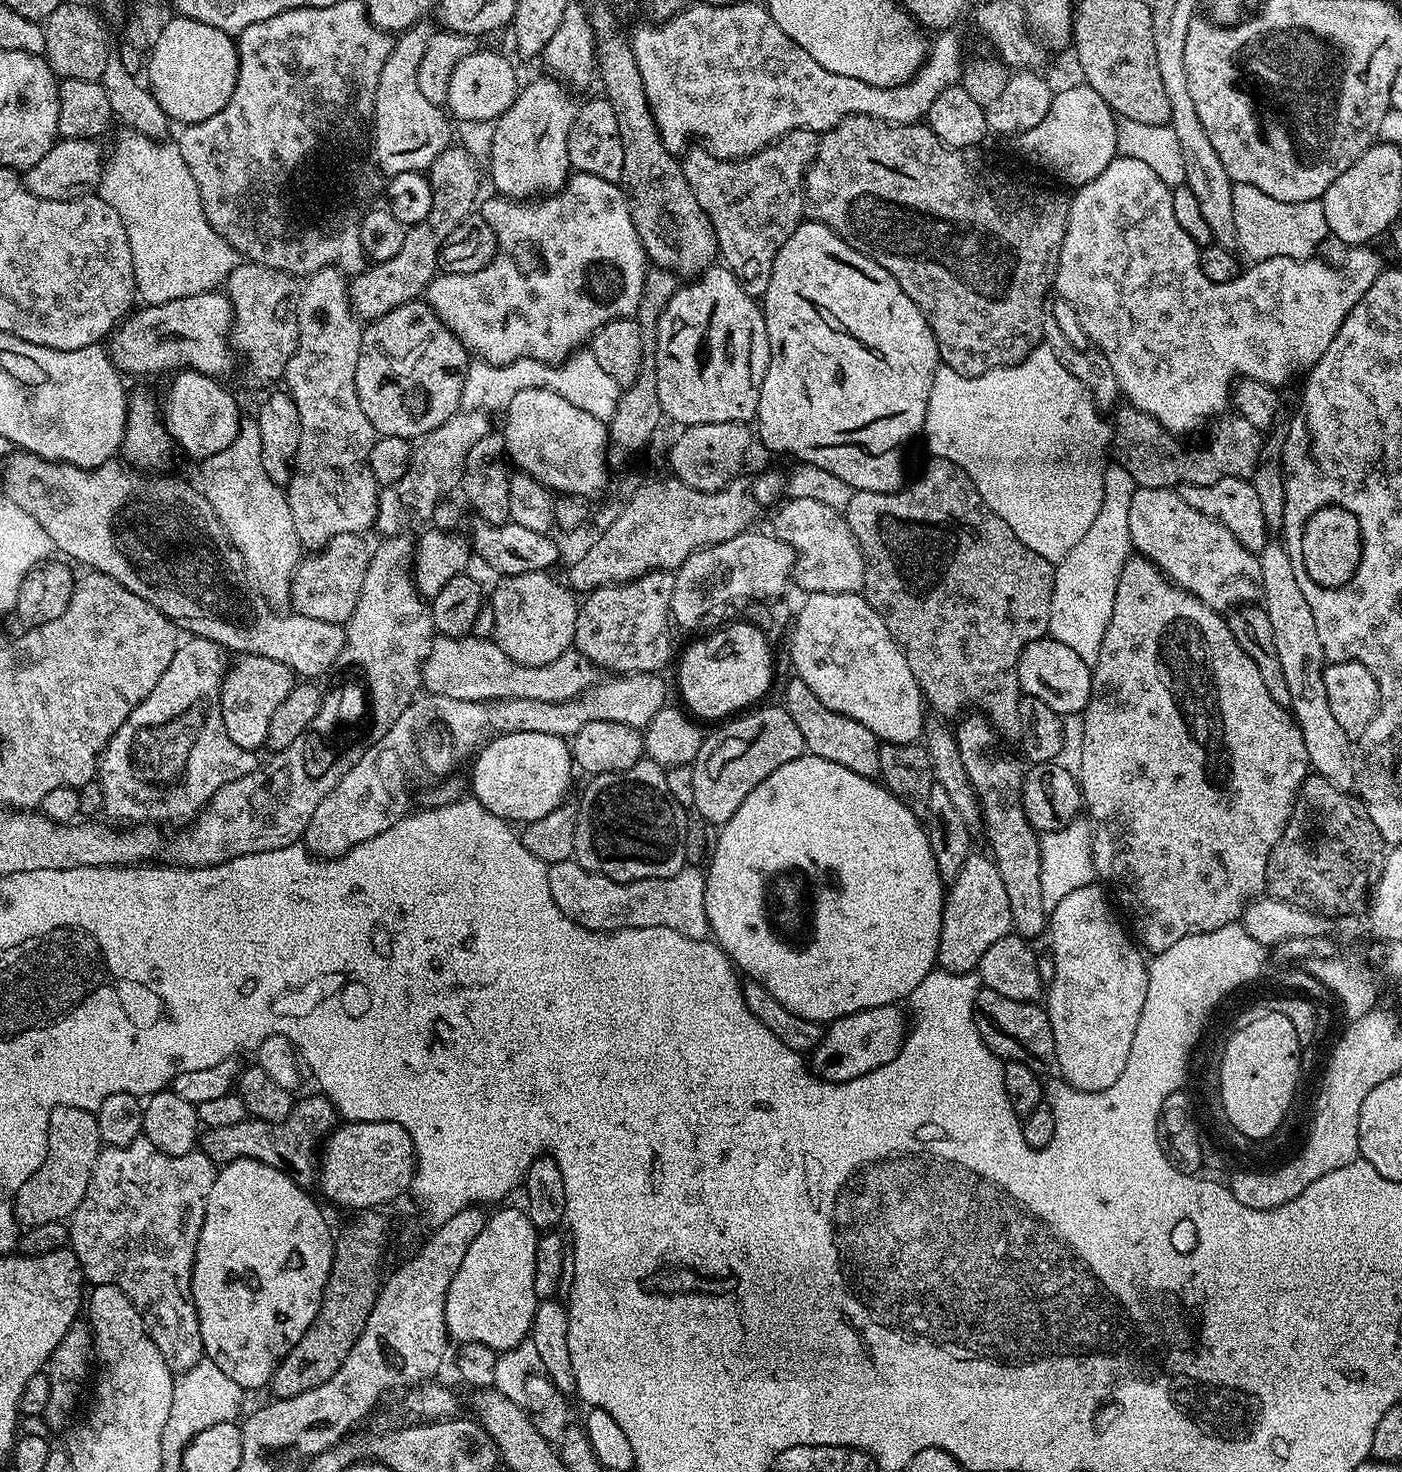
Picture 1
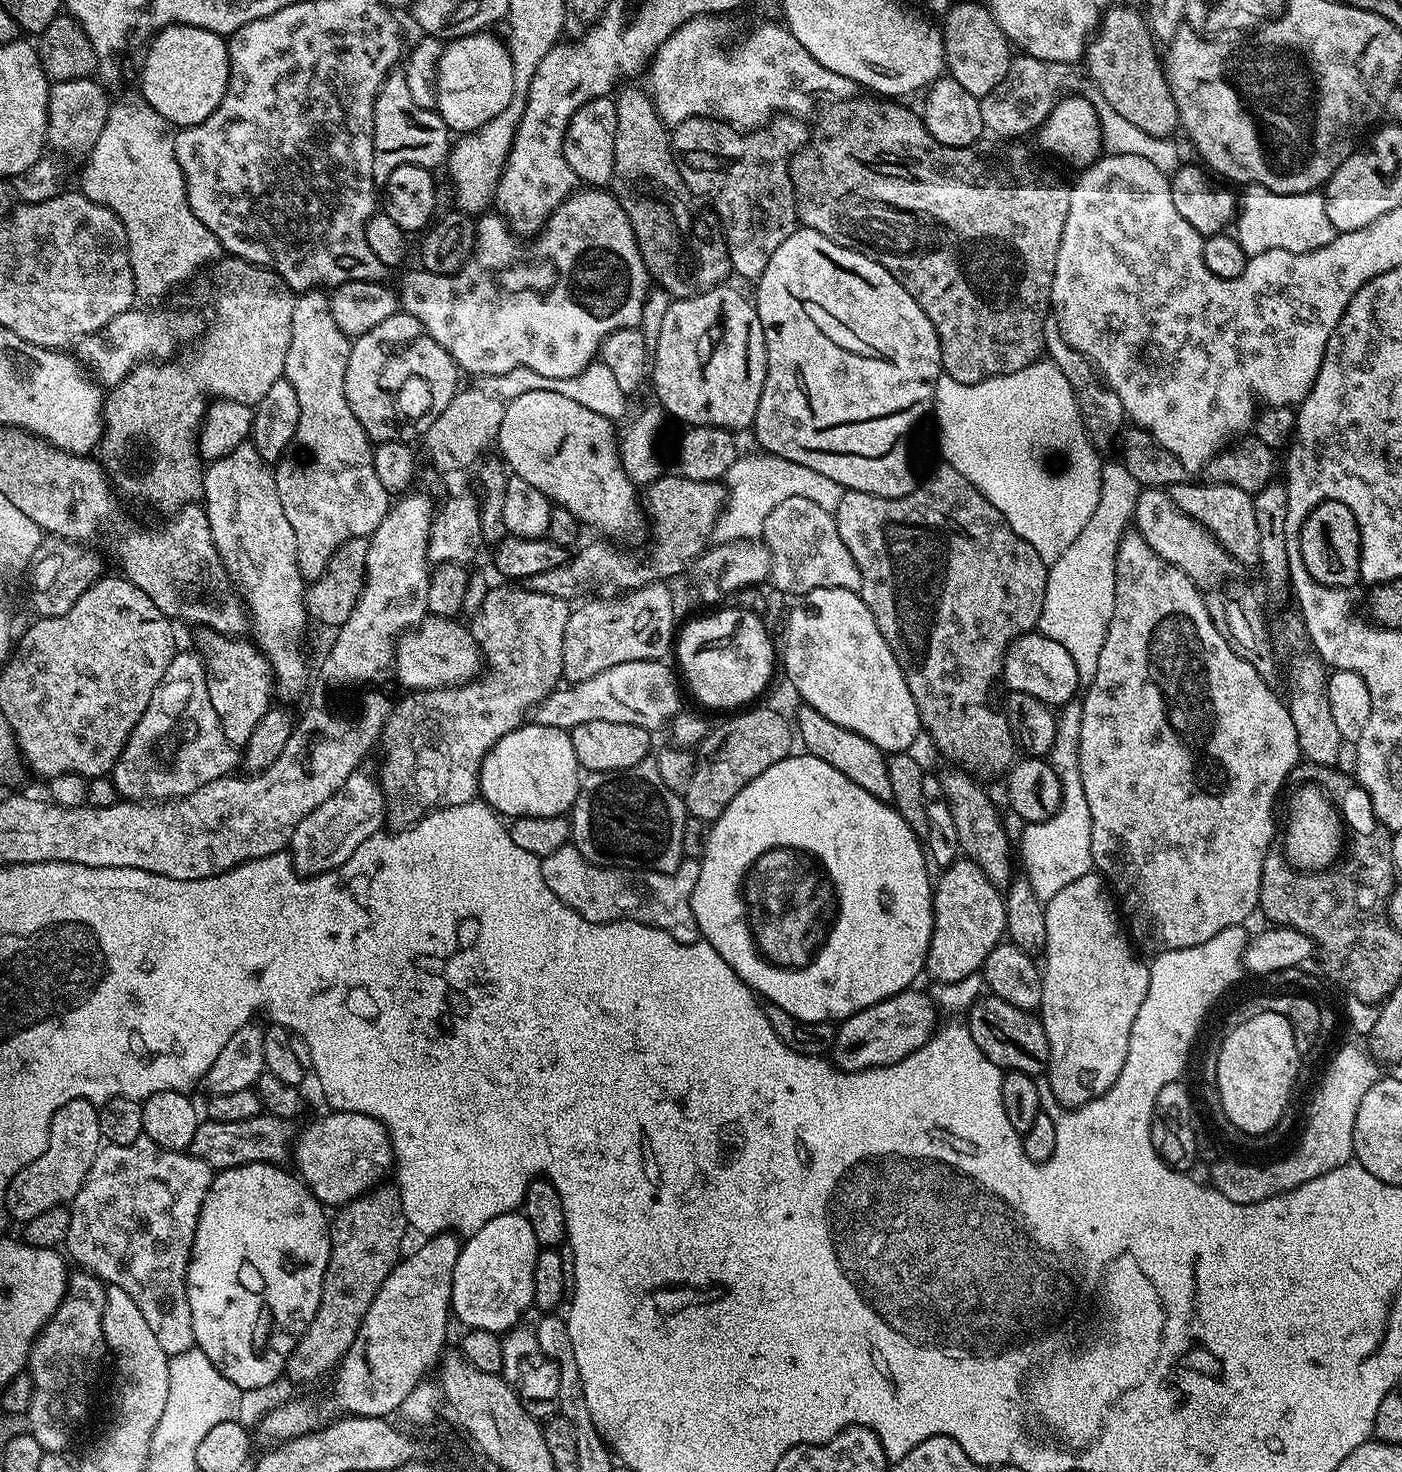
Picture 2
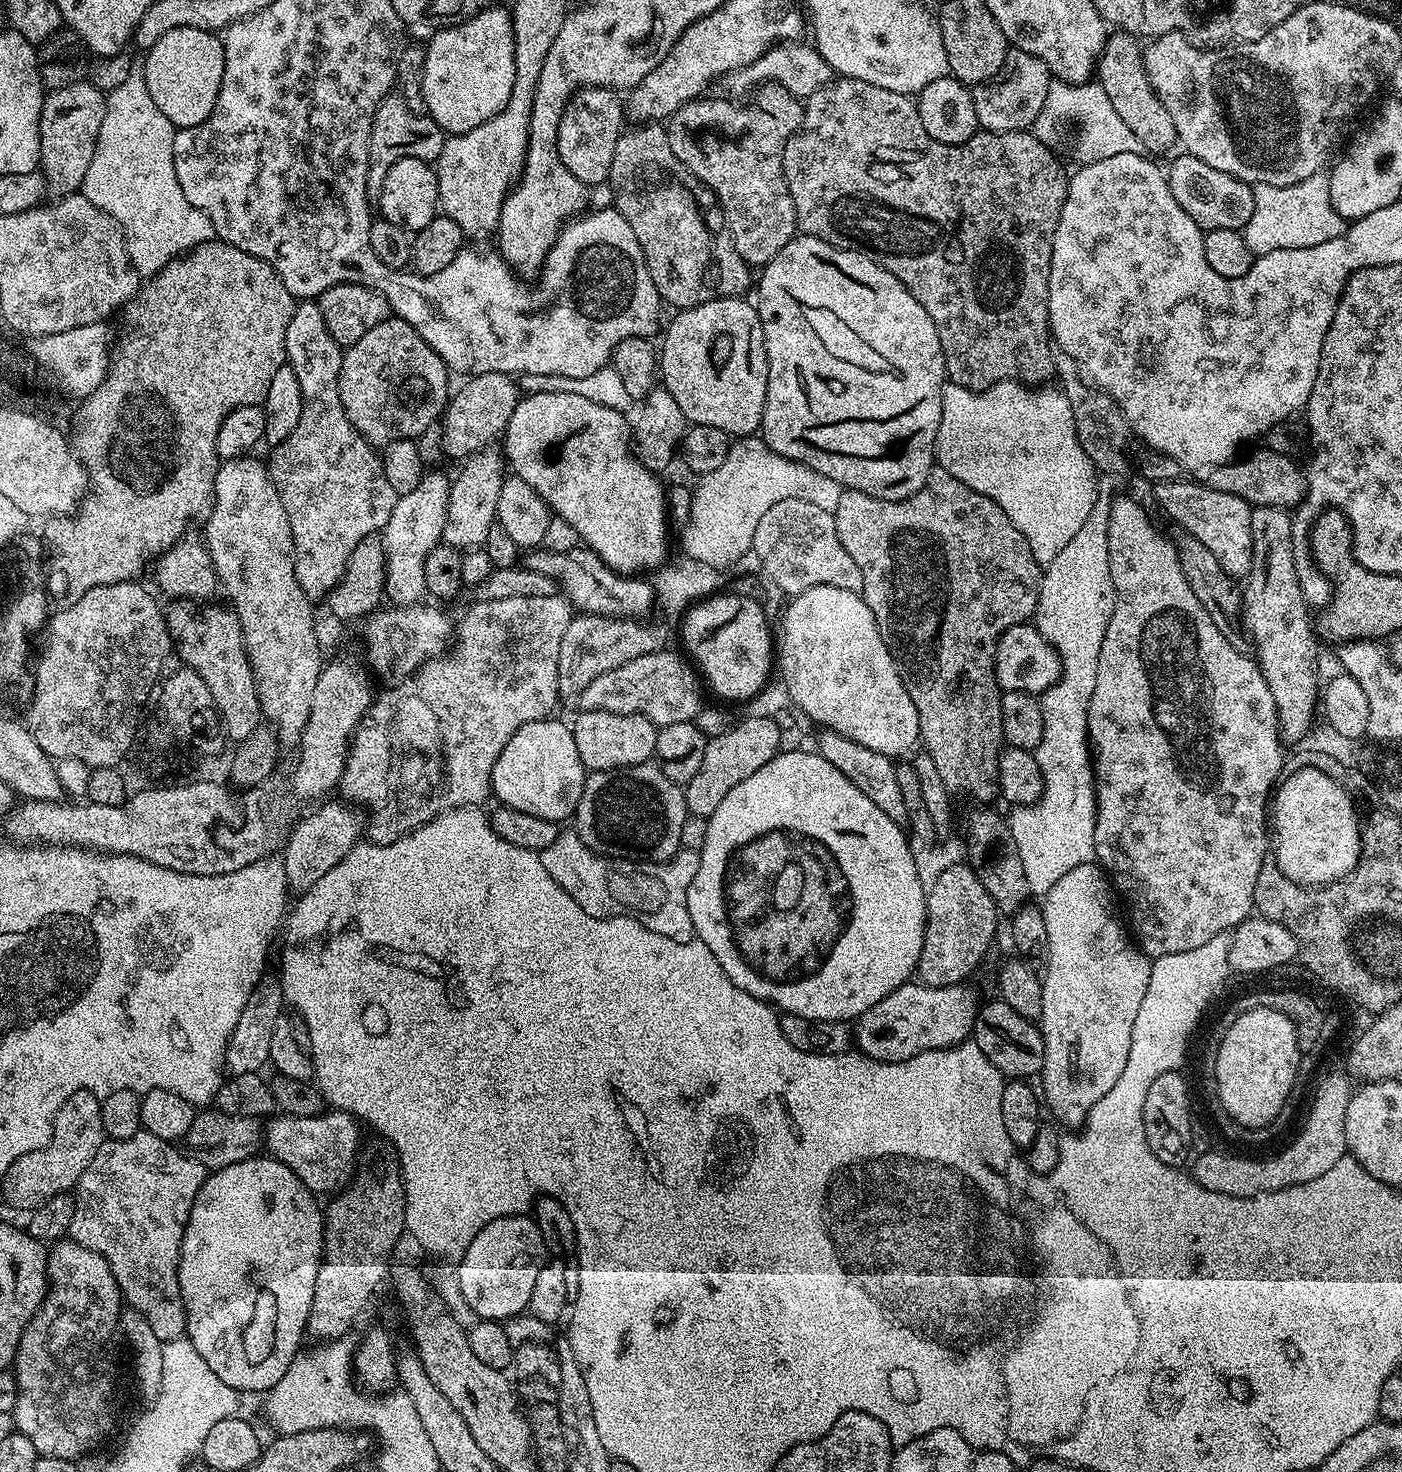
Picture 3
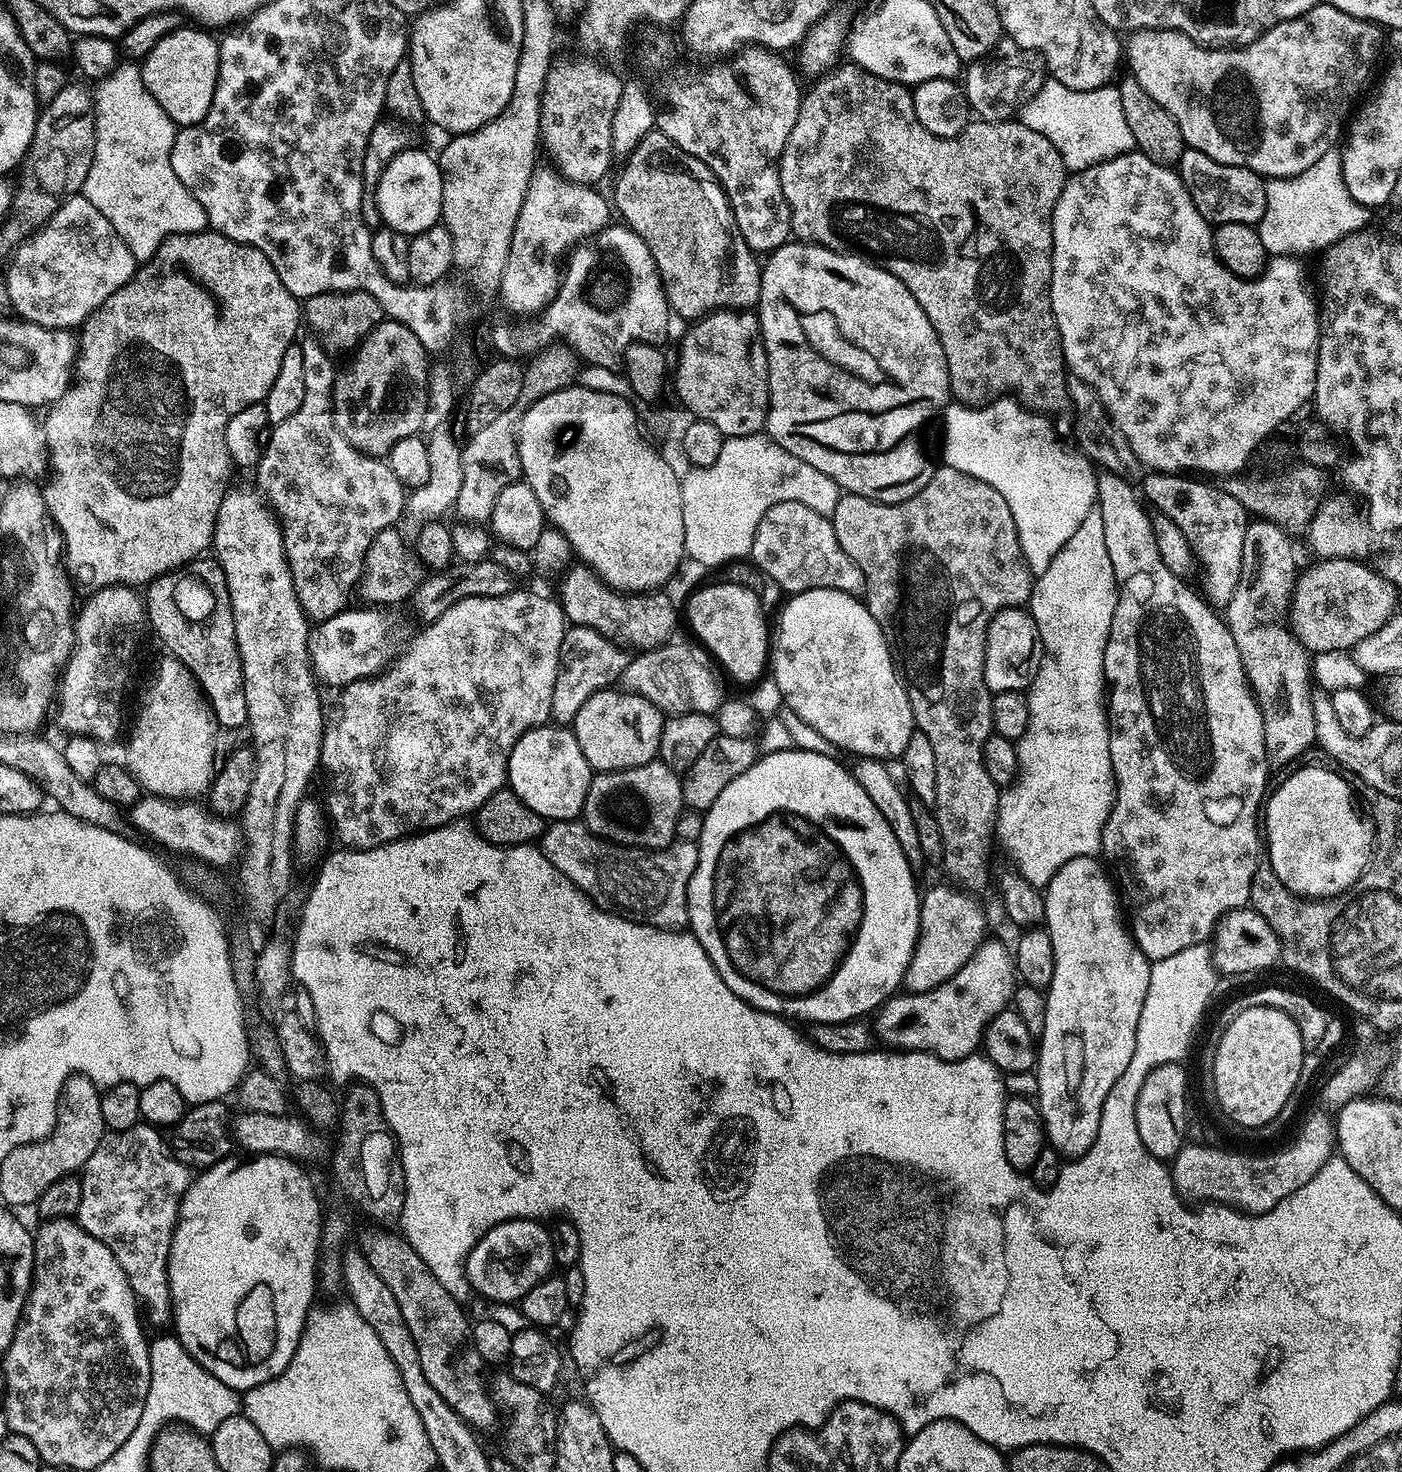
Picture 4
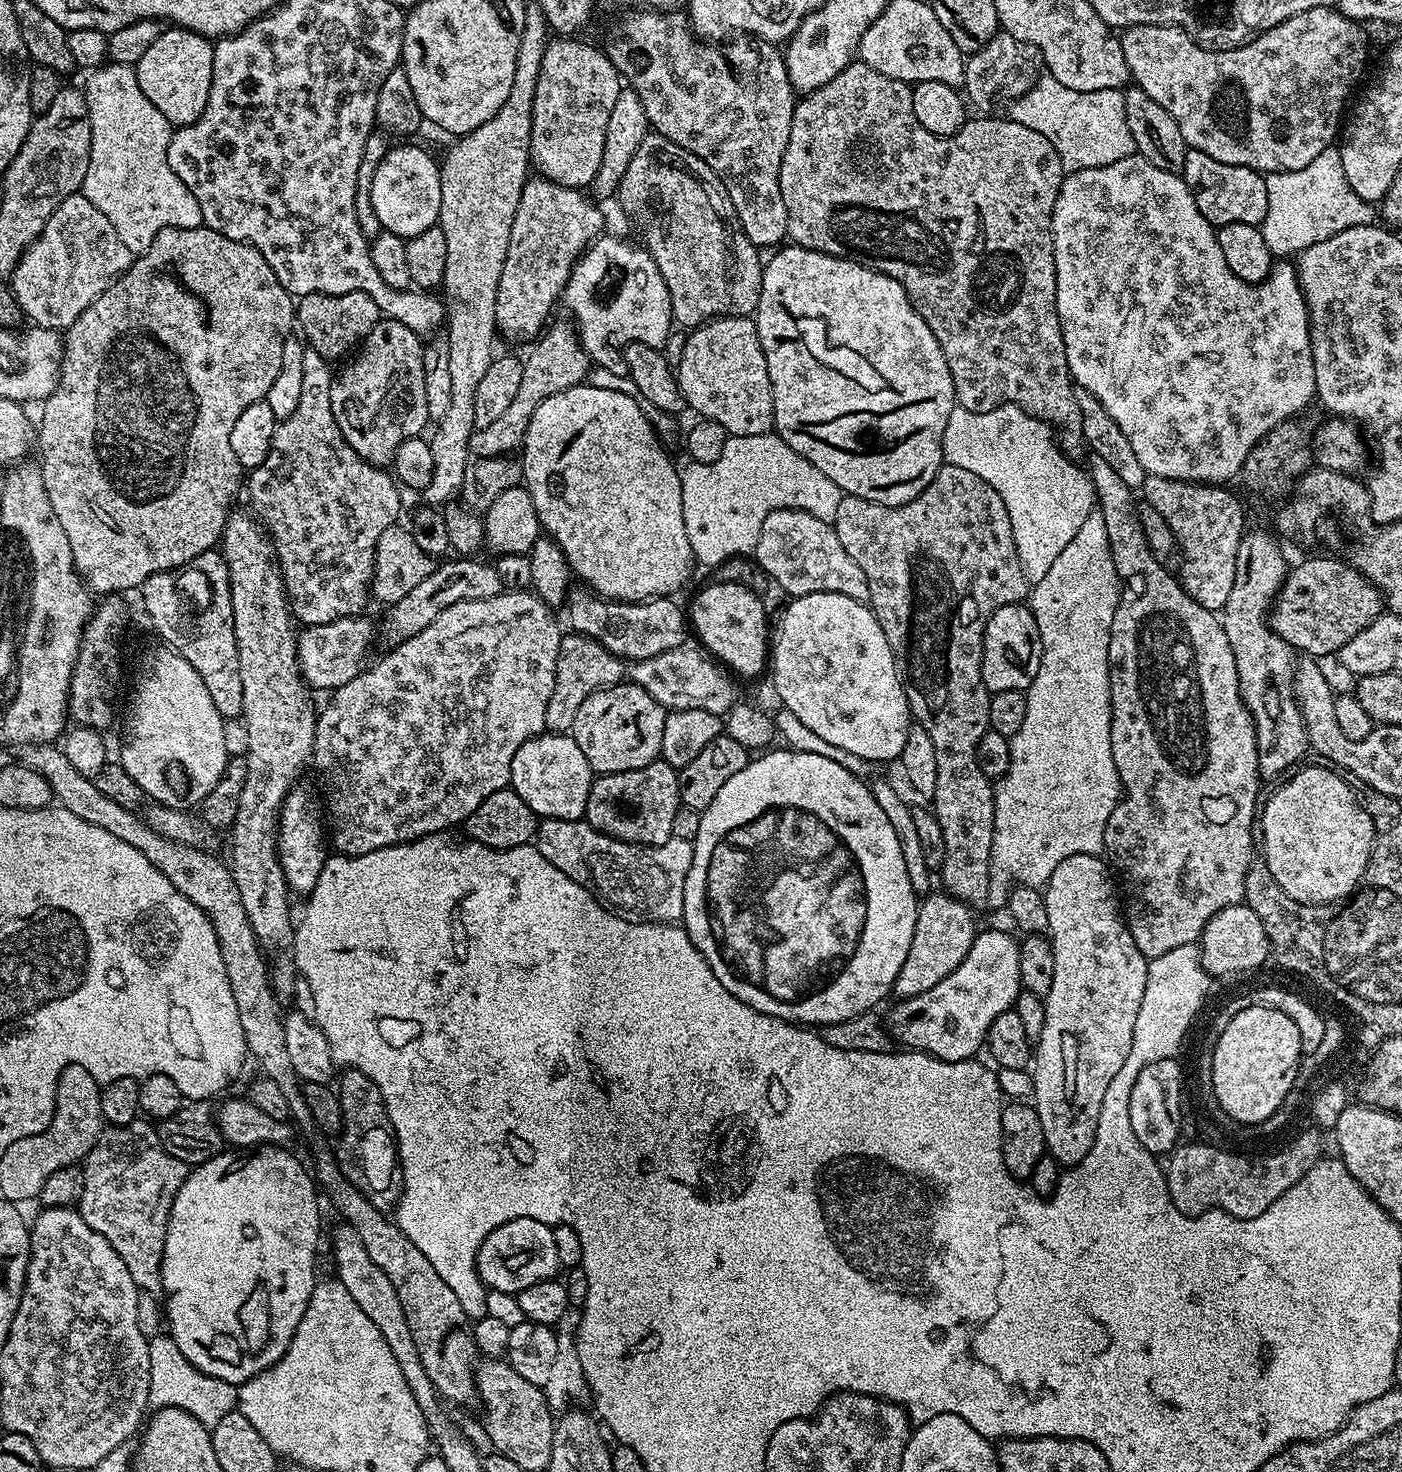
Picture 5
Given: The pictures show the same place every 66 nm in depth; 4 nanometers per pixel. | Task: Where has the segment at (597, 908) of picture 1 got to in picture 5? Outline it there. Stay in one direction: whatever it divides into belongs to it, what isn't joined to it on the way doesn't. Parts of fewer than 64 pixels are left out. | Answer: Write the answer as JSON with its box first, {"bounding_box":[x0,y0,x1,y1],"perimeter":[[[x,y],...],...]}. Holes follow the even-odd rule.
{"bounding_box":[534,818,692,924],"perimeter":[[[544,818],[537,823],[534,847],[562,874],[587,886],[601,901],[629,917],[657,924],[670,924],[683,917],[686,874],[690,874],[692,865],[691,840],[628,844],[593,828],[587,819]]]}

